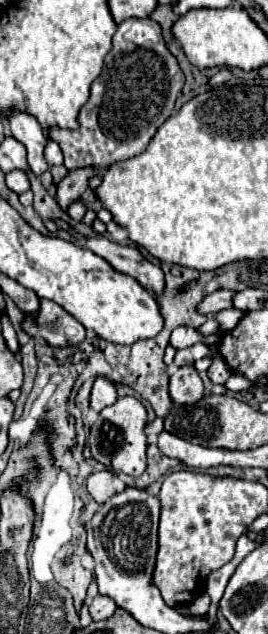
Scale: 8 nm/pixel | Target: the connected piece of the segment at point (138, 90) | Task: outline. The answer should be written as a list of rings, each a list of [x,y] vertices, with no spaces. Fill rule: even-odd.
[[[136,17],[120,23],[104,69],[92,83],[88,103],[80,109],[78,127],[50,129],[50,137],[64,153],[64,165],[70,171],[86,165],[108,167],[140,155],[158,127],[172,115],[182,85],[184,73],[164,43],[160,23]]]

